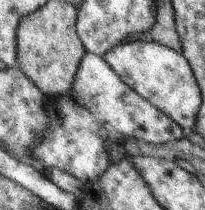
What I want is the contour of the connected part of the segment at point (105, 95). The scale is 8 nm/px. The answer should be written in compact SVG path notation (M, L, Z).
M88 53L84 58L72 91L59 95L59 100L53 100L50 115L52 130L36 149L35 166L40 171L59 168L74 175L86 186L99 183L112 167L106 145L109 141L125 145L129 139L139 139L158 145L183 138L184 128L180 124L139 96L104 56L95 53Z

